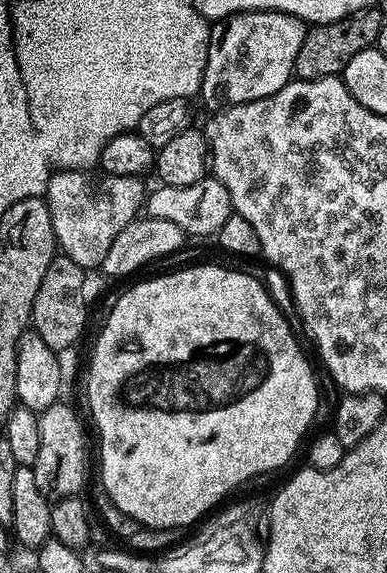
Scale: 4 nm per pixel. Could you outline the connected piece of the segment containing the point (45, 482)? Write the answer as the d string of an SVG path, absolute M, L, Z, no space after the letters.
M59 399L39 414L39 456L32 465L35 483L44 497L56 499L80 494L85 485L85 429L77 413Z

